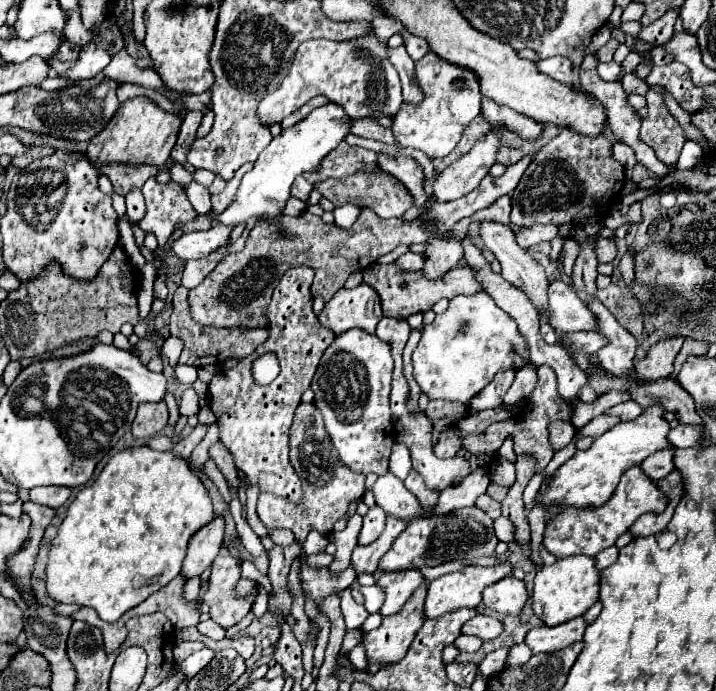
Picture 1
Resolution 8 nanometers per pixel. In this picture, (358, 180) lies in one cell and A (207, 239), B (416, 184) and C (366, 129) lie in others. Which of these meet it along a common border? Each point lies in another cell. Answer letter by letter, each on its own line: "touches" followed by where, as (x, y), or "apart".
A: apart
B: touches (401, 182)
C: apart

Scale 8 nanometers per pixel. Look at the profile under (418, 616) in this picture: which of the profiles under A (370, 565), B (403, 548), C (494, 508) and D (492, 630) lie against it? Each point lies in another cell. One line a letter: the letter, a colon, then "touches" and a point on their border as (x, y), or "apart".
A: apart
B: apart
C: apart
D: apart

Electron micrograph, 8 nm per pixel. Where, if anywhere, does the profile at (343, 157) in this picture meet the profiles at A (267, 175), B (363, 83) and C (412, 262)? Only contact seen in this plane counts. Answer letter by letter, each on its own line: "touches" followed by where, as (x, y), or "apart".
A: touches (323, 157)
B: apart
C: apart

